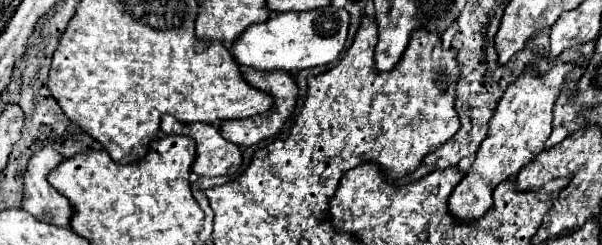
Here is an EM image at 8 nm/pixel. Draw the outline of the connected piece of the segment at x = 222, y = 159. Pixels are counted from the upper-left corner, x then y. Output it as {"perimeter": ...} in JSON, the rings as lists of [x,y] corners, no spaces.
{"perimeter":[[[164,116],[162,132],[182,134],[196,140],[196,160],[192,172],[198,176],[232,176],[242,166],[240,146],[222,138],[222,132],[216,126],[184,124],[172,116]]]}

